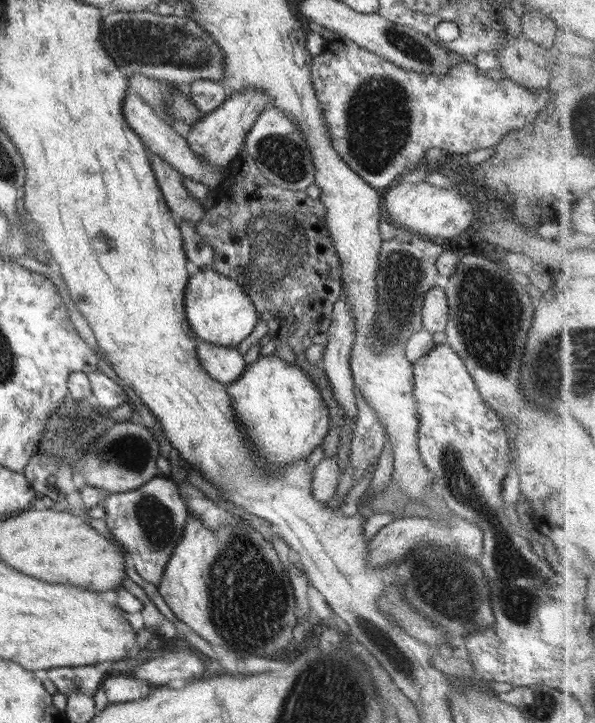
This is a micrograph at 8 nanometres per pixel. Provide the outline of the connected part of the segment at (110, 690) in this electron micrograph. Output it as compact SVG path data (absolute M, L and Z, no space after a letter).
M121 674L106 677L101 687L104 688L109 704L116 704L146 698L146 695L150 695L153 691L154 686L146 680L142 681L142 679Z

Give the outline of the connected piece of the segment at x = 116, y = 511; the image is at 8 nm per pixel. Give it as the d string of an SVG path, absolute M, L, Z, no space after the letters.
M157 476L136 490L112 493L102 500L101 505L106 513L106 525L114 539L127 550L138 574L157 587L189 515L176 482Z

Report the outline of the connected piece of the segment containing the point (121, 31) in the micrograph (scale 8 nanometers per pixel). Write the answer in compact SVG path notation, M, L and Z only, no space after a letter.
M107 11L102 18L100 37L107 54L127 77L142 74L182 87L202 80L221 83L225 78L224 51L206 30L186 16L162 16L150 11Z

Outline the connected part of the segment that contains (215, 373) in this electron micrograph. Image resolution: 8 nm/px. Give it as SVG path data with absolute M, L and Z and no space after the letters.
M199 340L196 344L196 355L206 373L226 385L238 380L247 368L244 355L237 347L224 347Z

